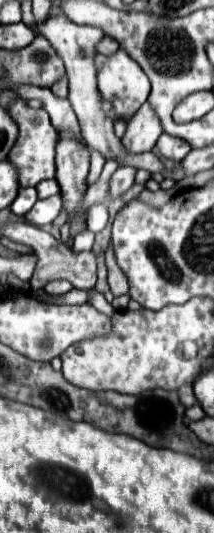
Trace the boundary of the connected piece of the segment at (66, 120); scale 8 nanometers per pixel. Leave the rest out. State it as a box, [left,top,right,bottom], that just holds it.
[17,86,85,146]

